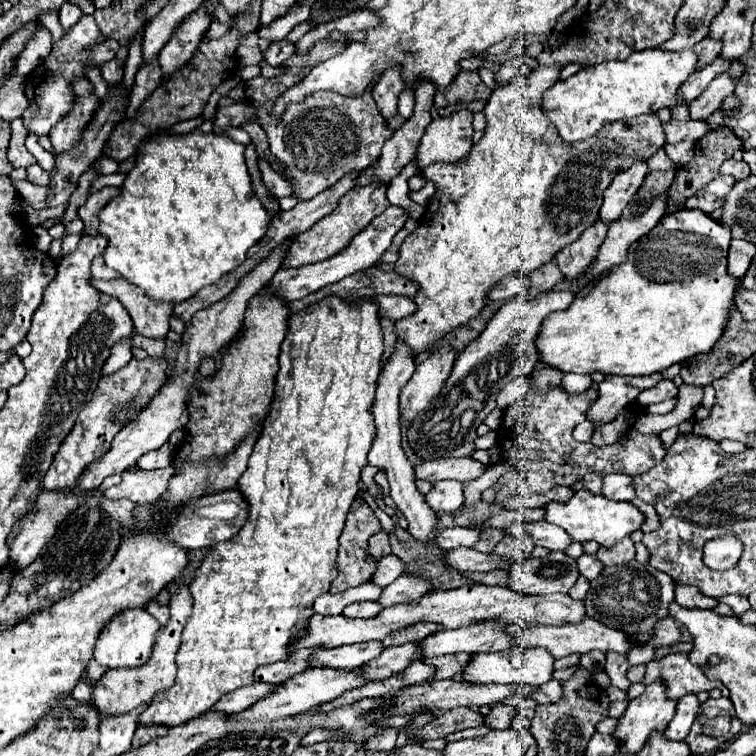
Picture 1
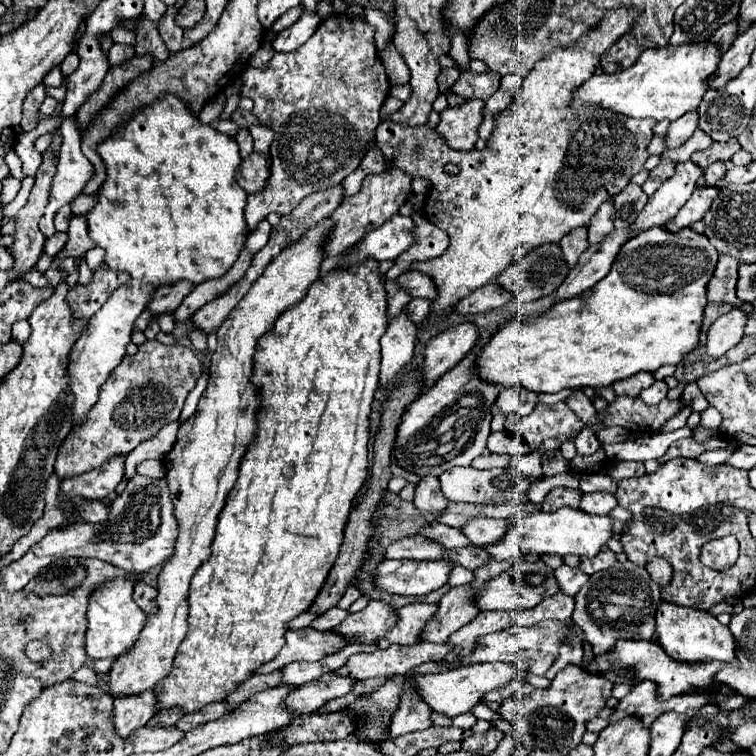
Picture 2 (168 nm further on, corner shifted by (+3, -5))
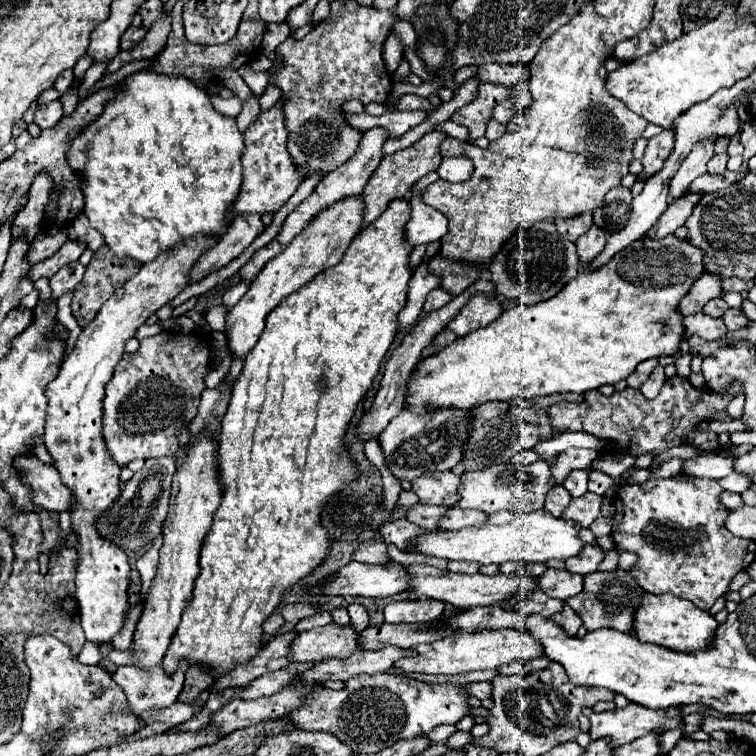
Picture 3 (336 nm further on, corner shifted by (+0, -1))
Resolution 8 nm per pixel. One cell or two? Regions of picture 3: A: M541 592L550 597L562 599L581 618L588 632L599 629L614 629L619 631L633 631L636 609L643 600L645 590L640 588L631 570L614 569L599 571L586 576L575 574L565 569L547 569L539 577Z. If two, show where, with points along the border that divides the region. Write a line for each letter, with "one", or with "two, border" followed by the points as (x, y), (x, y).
A: two, border (584, 576), (582, 588), (565, 602)

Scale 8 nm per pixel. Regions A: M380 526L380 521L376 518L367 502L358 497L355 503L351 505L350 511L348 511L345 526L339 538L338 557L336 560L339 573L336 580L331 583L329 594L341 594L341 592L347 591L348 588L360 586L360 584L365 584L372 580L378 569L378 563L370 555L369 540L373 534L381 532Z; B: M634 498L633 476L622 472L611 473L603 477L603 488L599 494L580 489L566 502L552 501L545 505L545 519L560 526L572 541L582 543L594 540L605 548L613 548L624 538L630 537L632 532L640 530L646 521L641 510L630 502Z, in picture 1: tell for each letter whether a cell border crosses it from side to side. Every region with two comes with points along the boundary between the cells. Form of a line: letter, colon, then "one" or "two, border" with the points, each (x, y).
A: one
B: two, border (600, 495), (604, 495), (609, 499), (629, 501)

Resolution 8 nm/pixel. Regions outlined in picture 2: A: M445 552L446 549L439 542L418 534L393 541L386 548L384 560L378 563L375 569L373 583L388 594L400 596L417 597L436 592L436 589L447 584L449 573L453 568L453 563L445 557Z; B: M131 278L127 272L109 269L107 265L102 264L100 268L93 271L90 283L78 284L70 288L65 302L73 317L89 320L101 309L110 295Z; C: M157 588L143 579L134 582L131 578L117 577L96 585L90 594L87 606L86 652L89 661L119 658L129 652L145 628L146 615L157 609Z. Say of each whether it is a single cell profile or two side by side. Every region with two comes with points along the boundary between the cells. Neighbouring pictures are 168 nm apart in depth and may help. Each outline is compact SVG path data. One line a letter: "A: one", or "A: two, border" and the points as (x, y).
A: two, border (444, 557), (426, 560), (388, 558), (384, 560)
B: one
C: two, border (134, 582), (131, 594), (132, 600), (146, 614)

